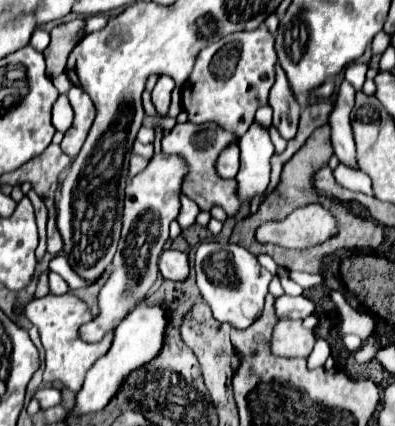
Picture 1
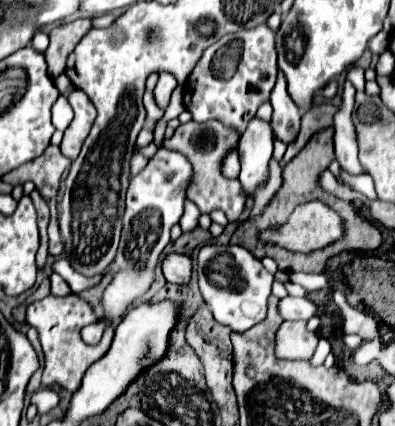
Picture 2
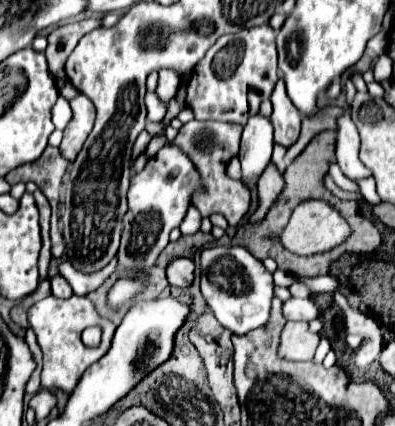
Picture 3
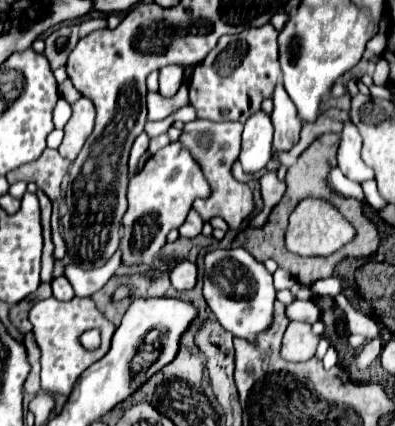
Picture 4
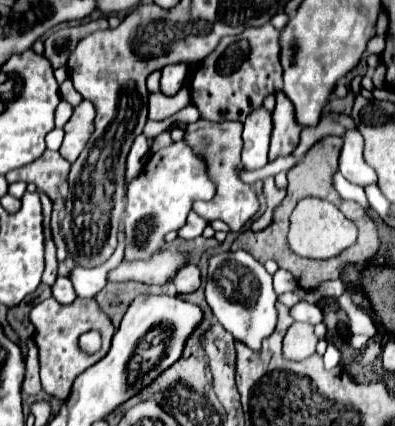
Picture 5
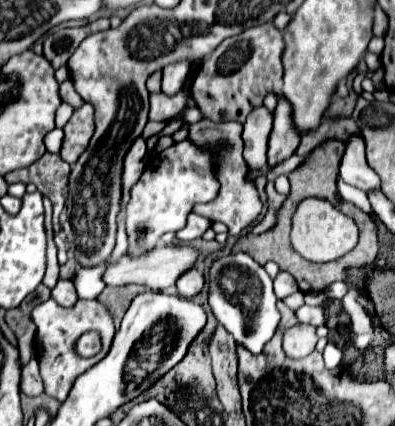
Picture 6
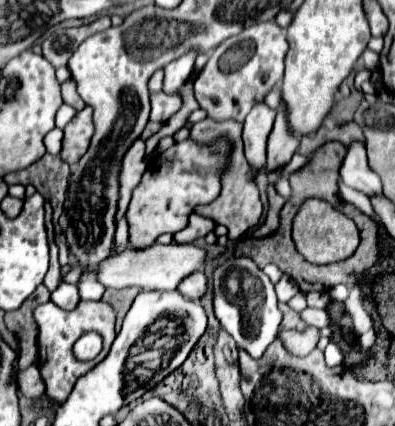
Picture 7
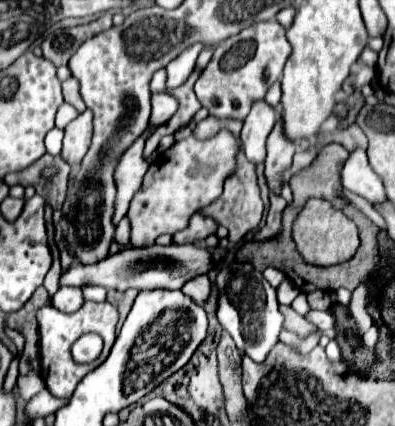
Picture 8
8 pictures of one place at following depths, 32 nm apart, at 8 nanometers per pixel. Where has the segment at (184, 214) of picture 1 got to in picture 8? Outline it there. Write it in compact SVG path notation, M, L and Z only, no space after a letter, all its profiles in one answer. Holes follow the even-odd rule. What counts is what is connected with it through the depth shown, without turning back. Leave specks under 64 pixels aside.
M194 214L190 218L190 224L184 230L176 232L172 238L174 238L174 244L198 242L198 240L204 240L206 236L210 236L210 234L216 234L216 228L218 228L218 224L210 216Z

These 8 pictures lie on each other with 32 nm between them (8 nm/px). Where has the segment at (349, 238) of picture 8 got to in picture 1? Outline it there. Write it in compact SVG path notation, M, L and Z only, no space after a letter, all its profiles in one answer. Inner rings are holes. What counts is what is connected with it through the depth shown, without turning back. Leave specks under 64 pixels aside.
M320 204L296 208L284 220L266 222L256 230L258 242L278 244L282 248L308 248L320 244L338 232L336 218Z

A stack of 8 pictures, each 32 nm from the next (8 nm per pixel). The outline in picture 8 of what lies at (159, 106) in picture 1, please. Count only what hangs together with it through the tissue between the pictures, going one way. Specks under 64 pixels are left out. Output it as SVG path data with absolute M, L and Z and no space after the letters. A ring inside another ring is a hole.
M194 44L192 48L184 50L178 58L174 58L166 66L166 74L168 74L168 78L166 78L166 90L174 90L174 88L182 86L188 80L190 72L194 70L198 54L200 54L200 44Z

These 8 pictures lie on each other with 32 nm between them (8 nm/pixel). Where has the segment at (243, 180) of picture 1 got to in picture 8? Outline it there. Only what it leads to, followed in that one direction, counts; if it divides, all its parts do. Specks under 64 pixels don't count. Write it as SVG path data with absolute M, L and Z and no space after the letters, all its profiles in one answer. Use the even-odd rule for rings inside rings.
M258 100L244 120L244 128L240 136L244 144L244 154L256 166L264 164L266 138L272 132L274 124L276 124L276 110L268 106L264 100Z

